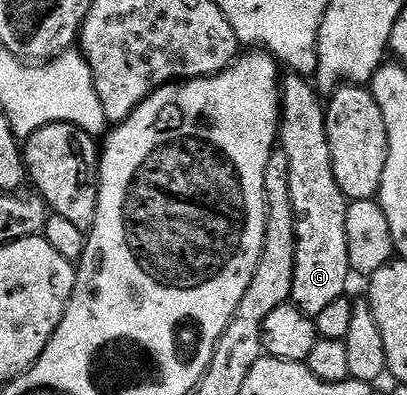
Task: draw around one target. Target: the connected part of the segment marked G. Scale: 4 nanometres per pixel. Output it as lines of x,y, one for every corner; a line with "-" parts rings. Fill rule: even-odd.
292,72
284,75
281,83
281,125
279,127
279,149
287,152
287,160
289,161
289,191
291,192
291,202
293,204
293,215
297,221
297,247
295,248
295,276
293,277
293,297
292,305
300,308
304,314
316,316
319,313
327,312
327,308
331,308
331,304
335,304
335,300
346,297
345,289
349,286
349,278
351,279
351,271
349,269
349,257
347,256
347,208
349,207
349,199
345,197
345,193
339,188
339,184
335,180
335,172
331,164
331,148
327,140
327,128
325,127
326,107
323,105
323,98
315,89
314,83
310,79
302,78
299,74

